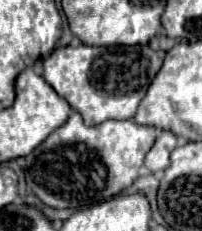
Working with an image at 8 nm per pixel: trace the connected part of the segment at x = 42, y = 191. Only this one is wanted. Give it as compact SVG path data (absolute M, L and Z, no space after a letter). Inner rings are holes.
M71 112L63 126L25 156L25 182L51 208L85 208L105 202L135 182L155 138L155 128L139 126L133 120L105 120L99 126L85 126L81 114Z

